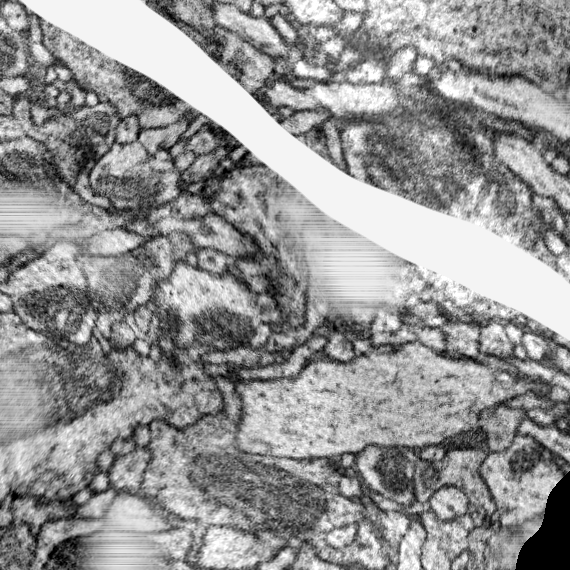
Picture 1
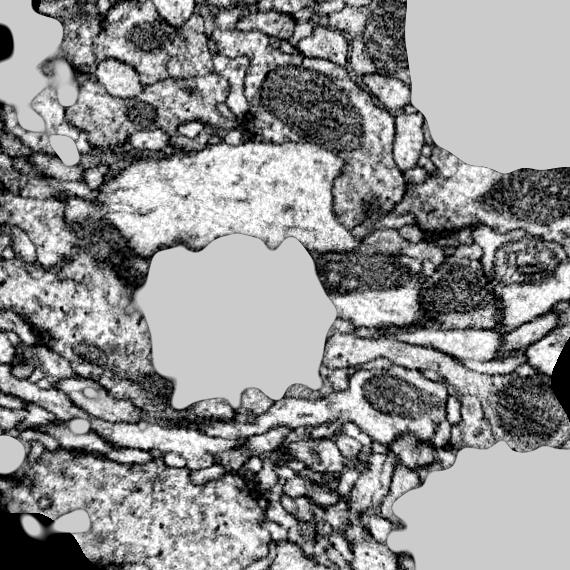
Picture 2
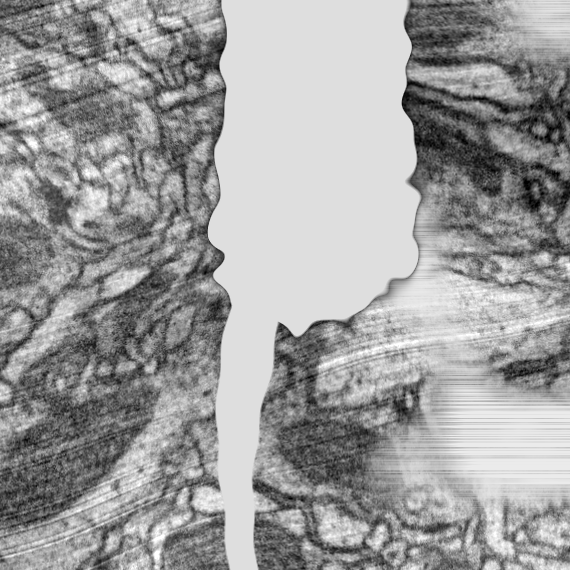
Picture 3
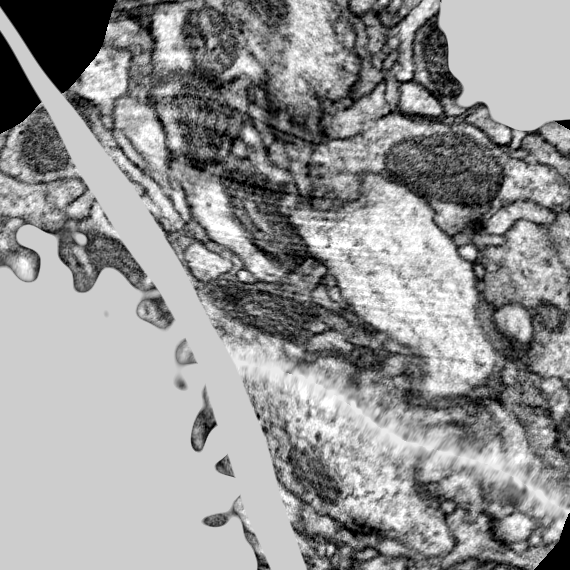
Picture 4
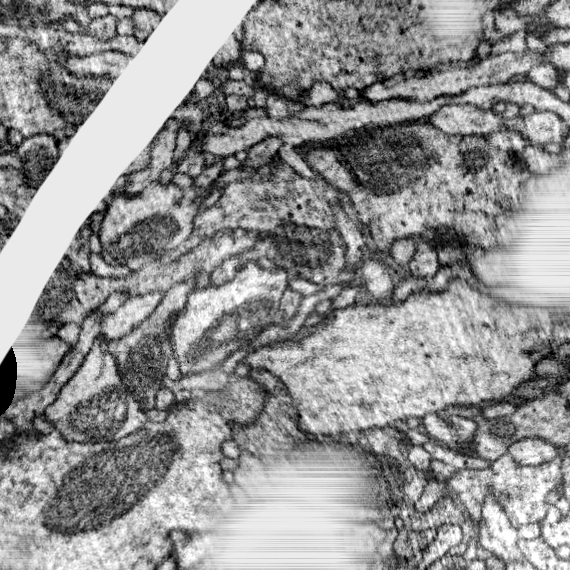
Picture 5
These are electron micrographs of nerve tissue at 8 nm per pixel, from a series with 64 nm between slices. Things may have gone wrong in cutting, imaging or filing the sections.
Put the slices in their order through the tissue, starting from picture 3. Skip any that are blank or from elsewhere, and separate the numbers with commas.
3, 1, 5, 2, 4

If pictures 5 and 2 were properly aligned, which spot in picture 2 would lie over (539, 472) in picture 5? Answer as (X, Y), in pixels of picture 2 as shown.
(118, 55)

